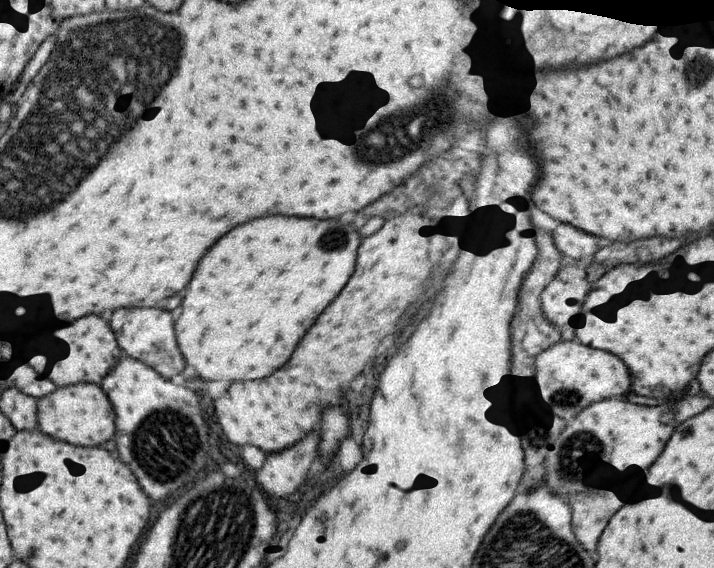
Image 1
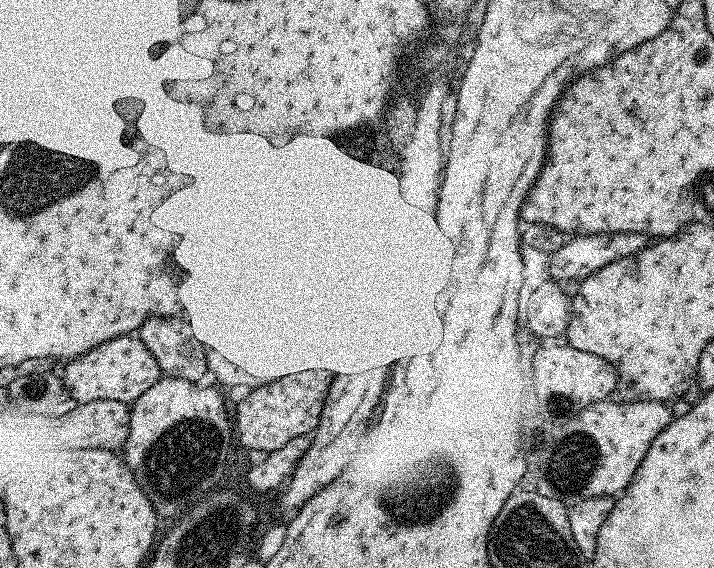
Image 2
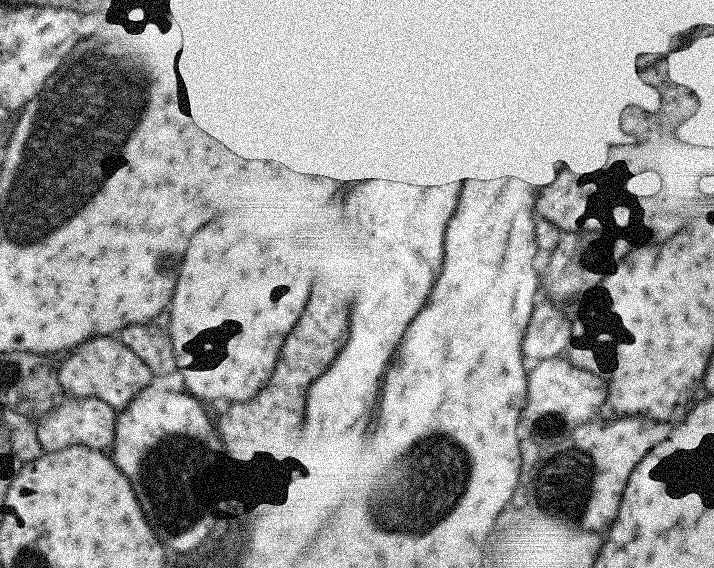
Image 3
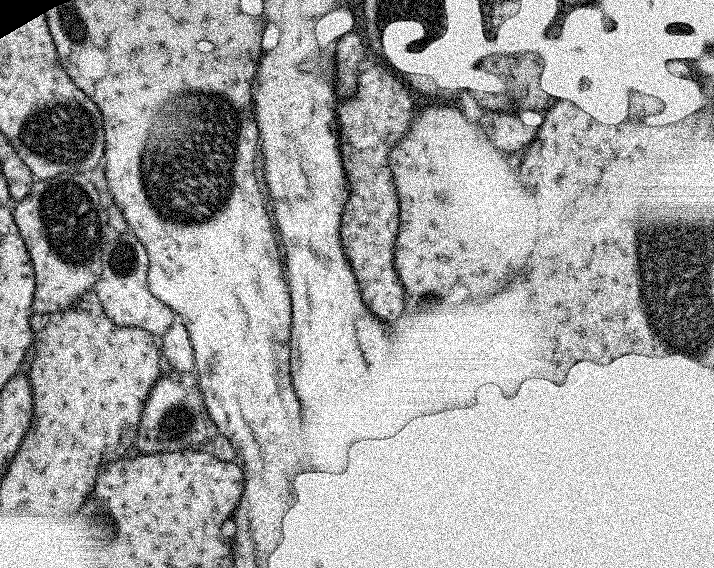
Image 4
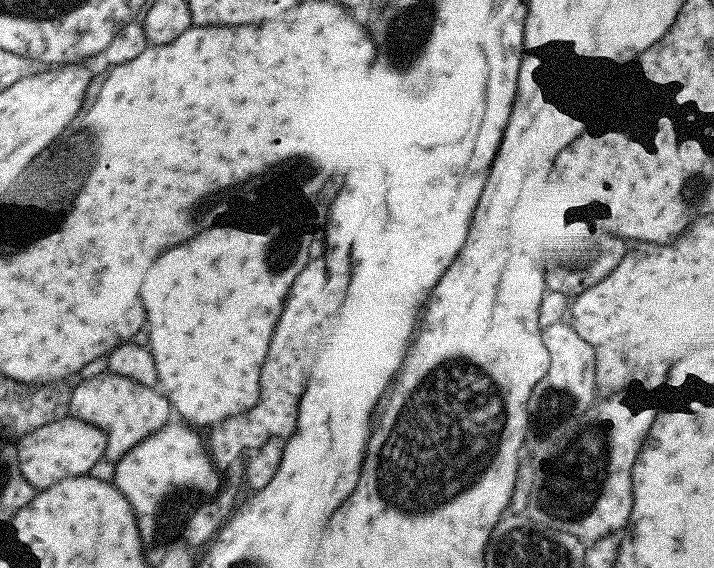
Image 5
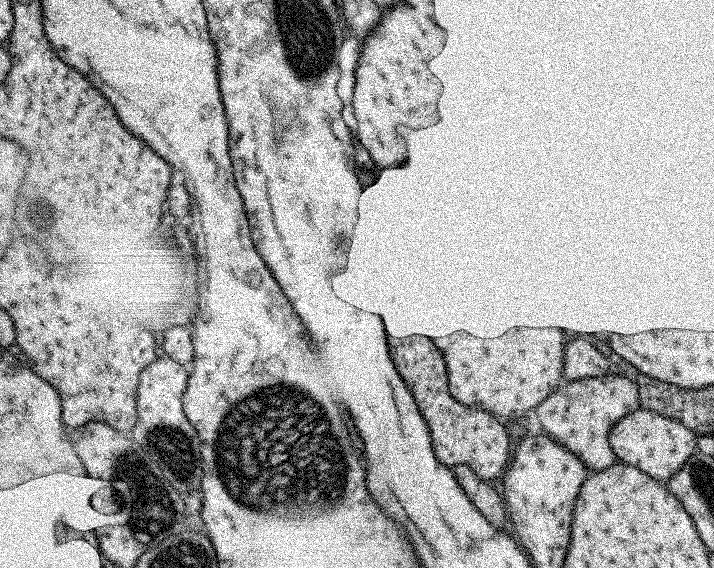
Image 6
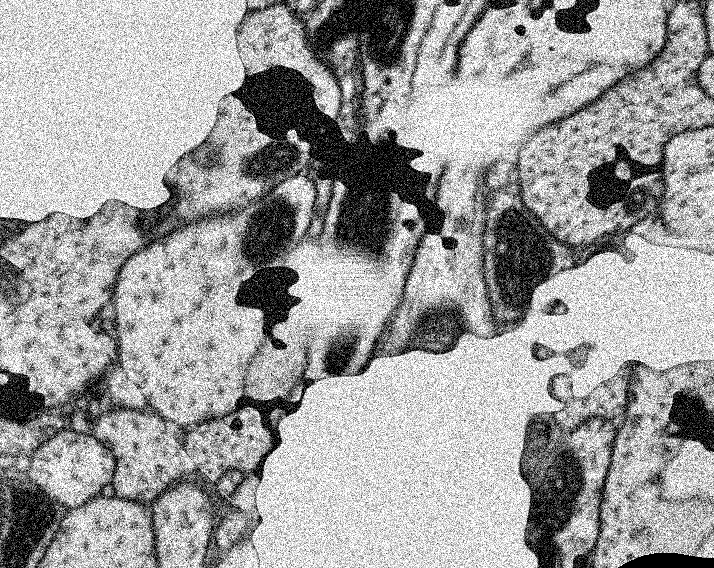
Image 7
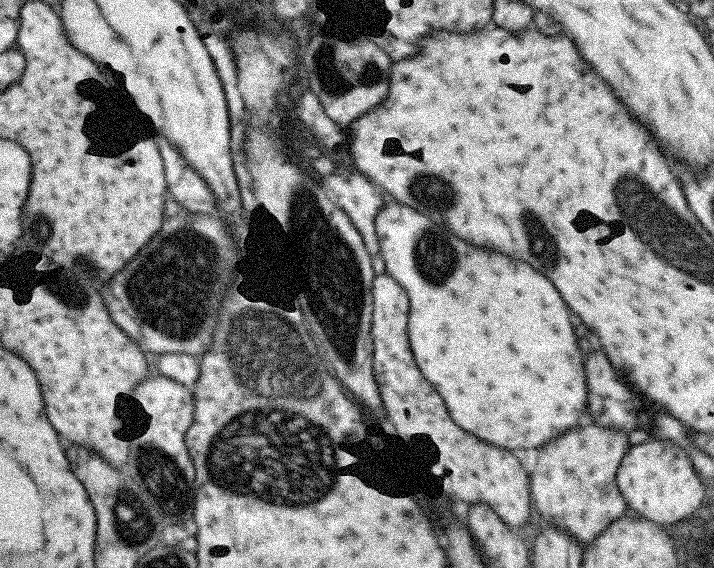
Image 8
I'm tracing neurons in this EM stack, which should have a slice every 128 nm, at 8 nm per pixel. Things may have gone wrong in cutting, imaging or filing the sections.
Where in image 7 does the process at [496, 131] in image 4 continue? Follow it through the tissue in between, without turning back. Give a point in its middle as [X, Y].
[127, 388]

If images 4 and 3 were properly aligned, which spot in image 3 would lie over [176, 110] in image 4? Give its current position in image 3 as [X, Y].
[418, 514]

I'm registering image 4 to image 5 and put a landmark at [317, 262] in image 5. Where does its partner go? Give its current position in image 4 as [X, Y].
[397, 310]

